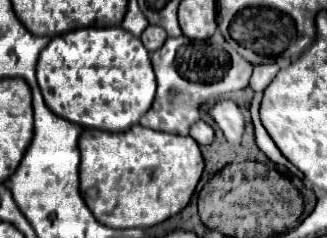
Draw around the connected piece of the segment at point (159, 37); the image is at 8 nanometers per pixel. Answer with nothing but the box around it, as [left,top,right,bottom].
[141,25,167,53]

